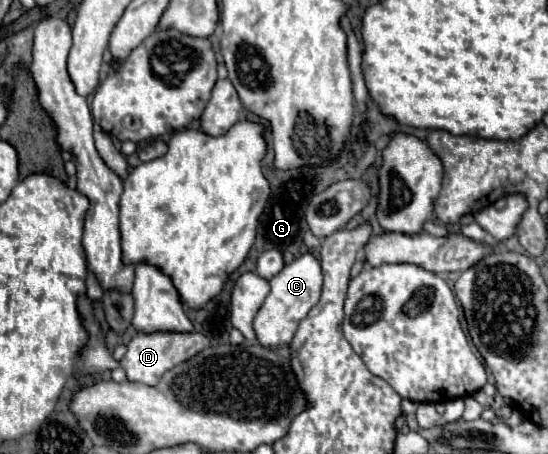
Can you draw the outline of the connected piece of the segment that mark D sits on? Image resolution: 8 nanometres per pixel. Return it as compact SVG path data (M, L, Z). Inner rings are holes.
M154 331L154 333L136 333L132 341L128 343L128 351L120 361L120 367L124 367L126 377L136 383L144 385L156 385L160 377L170 371L170 367L176 367L178 363L184 363L186 359L194 357L198 351L210 347L210 339L204 333L190 331L190 333L174 333L174 331Z

